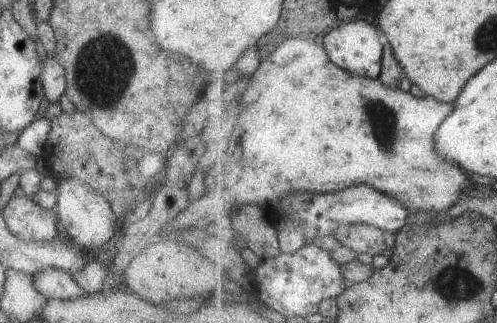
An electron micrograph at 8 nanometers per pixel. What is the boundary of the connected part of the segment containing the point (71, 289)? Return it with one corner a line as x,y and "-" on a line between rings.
45,268
32,277
33,288
46,299
73,300
86,294
81,286
73,282
71,275
61,268

